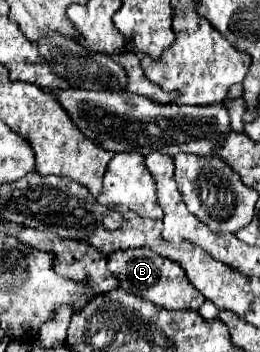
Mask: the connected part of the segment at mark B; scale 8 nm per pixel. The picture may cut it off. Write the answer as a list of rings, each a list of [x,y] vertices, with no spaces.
[[[138,247],[138,249],[124,249],[124,251],[116,251],[108,257],[108,269],[110,273],[120,281],[120,287],[126,289],[128,293],[134,293],[158,307],[164,307],[164,309],[180,309],[180,311],[186,311],[186,309],[192,309],[196,311],[202,303],[204,303],[204,295],[200,295],[198,289],[194,289],[194,285],[188,281],[184,269],[146,249],[146,247]]]

